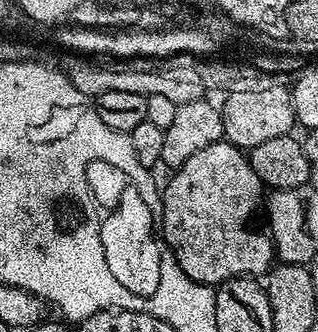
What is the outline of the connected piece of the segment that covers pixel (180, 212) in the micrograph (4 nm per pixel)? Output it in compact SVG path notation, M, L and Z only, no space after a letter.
M222 140L203 148L203 152L195 152L191 160L176 167L170 174L173 175L166 186L164 183L161 195L159 229L164 234L165 243L171 248L179 268L187 272L190 280L216 288L232 278L268 275L275 262L273 240L268 233L261 231L260 234L249 227L253 213L256 210L258 213L263 202L263 184L259 176L255 176L255 168L251 168L246 151Z

